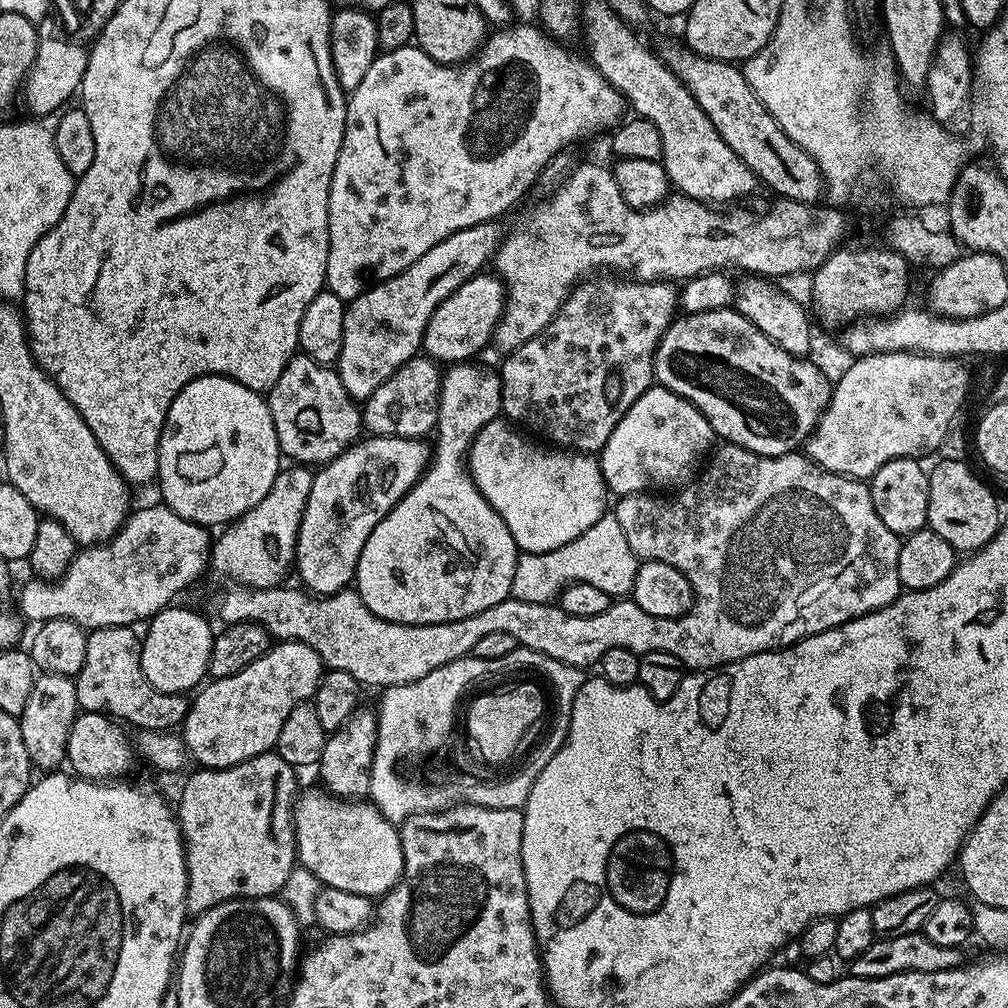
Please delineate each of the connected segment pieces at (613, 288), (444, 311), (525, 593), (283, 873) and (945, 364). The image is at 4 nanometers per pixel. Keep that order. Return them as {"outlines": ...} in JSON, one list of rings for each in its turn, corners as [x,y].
{"outlines":[[[[596,274],[591,278],[581,279],[580,283],[573,288],[571,294],[564,299],[563,306],[560,307],[558,314],[550,322],[550,326],[546,326],[537,336],[530,338],[530,342],[526,342],[518,350],[507,353],[503,357],[504,365],[499,365],[498,368],[500,385],[502,386],[502,402],[500,407],[503,415],[509,421],[515,422],[525,429],[533,428],[534,431],[541,432],[545,436],[541,436],[545,441],[551,442],[561,449],[575,450],[585,454],[599,453],[606,446],[607,439],[613,434],[614,428],[618,426],[618,422],[622,421],[623,416],[634,406],[634,402],[638,401],[638,398],[641,398],[645,391],[653,387],[652,357],[655,356],[656,348],[660,345],[660,339],[664,337],[664,331],[671,326],[677,312],[678,288],[675,283],[663,280],[621,278],[616,274]]],[[[481,274],[470,278],[450,298],[446,298],[430,314],[430,322],[424,331],[423,351],[431,359],[444,366],[471,361],[484,347],[492,344],[492,335],[504,313],[504,282],[495,274]]],[[[605,514],[598,518],[590,530],[578,534],[574,542],[566,542],[558,550],[549,552],[526,552],[517,555],[511,599],[533,600],[539,604],[555,601],[569,584],[590,582],[590,586],[598,586],[608,597],[619,592],[619,597],[627,597],[634,586],[638,561],[633,552],[629,552],[626,534],[622,534],[622,526],[618,526],[615,514]]],[[[271,751],[229,768],[200,768],[185,782],[174,815],[180,821],[180,834],[185,843],[188,871],[186,908],[189,913],[205,912],[227,900],[249,900],[283,893],[290,870],[298,864],[292,821],[292,806],[298,795],[296,776],[297,769]]],[[[875,352],[869,356],[862,356],[851,361],[853,364],[840,376],[840,381],[835,381],[832,389],[832,396],[828,400],[826,410],[820,415],[820,420],[816,423],[816,429],[806,441],[806,455],[813,464],[820,468],[825,468],[828,472],[833,472],[839,476],[851,476],[853,480],[871,481],[872,475],[886,462],[894,458],[911,456],[913,458],[923,457],[923,452],[935,453],[940,447],[942,438],[946,438],[946,430],[952,420],[961,415],[960,407],[964,404],[964,399],[968,396],[968,368],[967,363],[950,356],[924,356],[920,352]]]]}

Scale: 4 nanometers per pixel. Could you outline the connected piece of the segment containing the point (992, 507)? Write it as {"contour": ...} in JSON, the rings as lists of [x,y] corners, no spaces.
{"contour":[[[940,460],[928,472],[930,502],[928,503],[927,527],[932,528],[957,553],[971,554],[985,548],[1000,528],[1002,513],[996,505],[996,496],[968,469],[962,460]]]}

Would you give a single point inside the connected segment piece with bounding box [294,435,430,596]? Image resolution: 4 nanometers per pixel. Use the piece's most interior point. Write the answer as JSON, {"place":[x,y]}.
{"place":[349,496]}

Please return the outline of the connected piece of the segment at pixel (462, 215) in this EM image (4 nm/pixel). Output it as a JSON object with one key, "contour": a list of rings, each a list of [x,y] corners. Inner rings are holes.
{"contour":[[[513,23],[511,26],[500,26],[495,29],[496,32],[487,37],[484,43],[480,45],[479,51],[476,52],[471,59],[465,60],[462,64],[439,64],[434,58],[430,58],[418,46],[409,46],[407,48],[399,48],[393,52],[380,52],[376,61],[370,66],[370,70],[366,70],[366,74],[362,77],[362,82],[358,82],[358,86],[348,96],[348,109],[346,110],[346,126],[344,127],[344,137],[342,138],[342,146],[338,150],[338,162],[334,162],[334,174],[330,182],[330,202],[328,203],[328,257],[326,258],[326,288],[327,291],[338,294],[338,298],[342,301],[350,301],[358,294],[362,294],[371,288],[373,284],[380,283],[381,280],[388,280],[391,276],[397,276],[402,270],[406,270],[406,266],[410,266],[414,262],[418,262],[418,258],[422,258],[422,254],[426,254],[426,250],[430,250],[434,246],[438,246],[438,242],[442,242],[446,238],[450,238],[450,234],[454,234],[458,230],[466,230],[470,226],[478,226],[479,224],[487,224],[489,222],[499,221],[503,212],[508,212],[528,191],[531,190],[532,184],[537,183],[540,172],[552,161],[554,156],[559,156],[575,140],[580,140],[583,136],[588,136],[591,132],[600,132],[603,128],[612,130],[617,127],[625,119],[626,101],[622,93],[617,90],[610,82],[606,82],[606,78],[602,78],[602,74],[592,65],[583,55],[575,56],[572,52],[564,49],[565,45],[561,41],[551,37],[544,31],[543,27],[532,24]]]}

